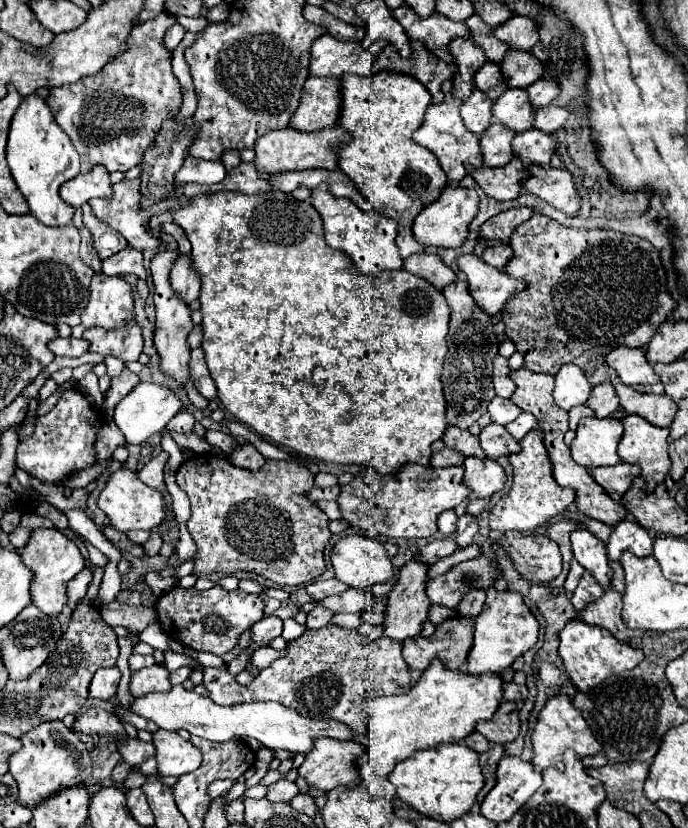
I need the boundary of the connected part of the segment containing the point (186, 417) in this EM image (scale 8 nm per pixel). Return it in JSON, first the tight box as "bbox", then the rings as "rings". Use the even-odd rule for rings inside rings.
{"bbox":[167,411,195,433],"rings":[[[179,411],[169,423],[167,429],[169,431],[177,431],[177,433],[191,433],[195,423],[195,418],[189,411]]]}

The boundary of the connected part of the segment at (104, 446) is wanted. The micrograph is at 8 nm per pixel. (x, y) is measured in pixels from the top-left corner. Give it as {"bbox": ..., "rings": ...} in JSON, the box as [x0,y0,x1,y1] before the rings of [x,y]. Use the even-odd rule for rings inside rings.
{"bbox":[93,421,125,465],"rings":[[[107,421],[101,431],[97,433],[97,439],[95,439],[95,463],[93,465],[99,465],[101,461],[107,461],[111,457],[111,453],[123,445],[125,439],[121,439],[121,433],[117,433],[117,429],[113,427],[113,421]]]}

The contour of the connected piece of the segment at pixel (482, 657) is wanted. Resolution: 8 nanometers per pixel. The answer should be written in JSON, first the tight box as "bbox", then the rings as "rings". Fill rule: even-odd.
{"bbox":[467,589,539,675],"rings":[[[489,589],[483,611],[475,617],[473,625],[473,647],[467,655],[467,673],[469,675],[485,675],[485,673],[501,673],[513,665],[513,661],[531,649],[537,641],[539,623],[525,607],[523,597],[511,591]]]}

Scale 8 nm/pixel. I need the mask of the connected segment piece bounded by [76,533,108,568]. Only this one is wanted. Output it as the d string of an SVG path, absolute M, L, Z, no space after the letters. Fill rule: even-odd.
M78 533L76 534L77 536L81 537L82 542L85 544L89 552L90 562L93 563L94 565L97 565L100 568L103 568L107 564L108 561L107 557L105 557L105 555L103 555L97 548L91 545L91 543L89 543L85 539L82 539L83 537L80 534Z

